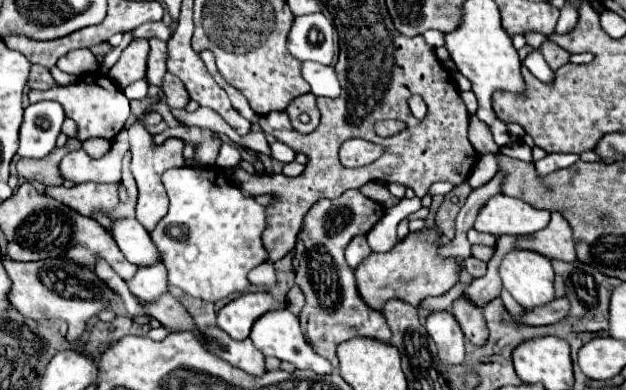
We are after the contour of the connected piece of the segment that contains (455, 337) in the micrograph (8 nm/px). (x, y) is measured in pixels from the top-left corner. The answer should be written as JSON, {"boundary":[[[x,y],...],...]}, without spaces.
{"boundary":[[[436,311],[426,317],[428,335],[436,343],[439,359],[448,365],[462,365],[466,357],[466,337],[450,311]]]}

